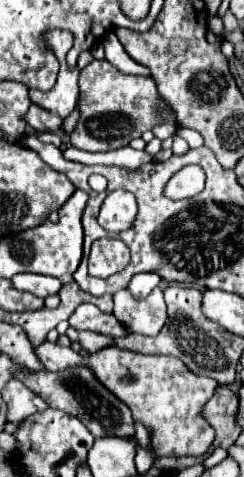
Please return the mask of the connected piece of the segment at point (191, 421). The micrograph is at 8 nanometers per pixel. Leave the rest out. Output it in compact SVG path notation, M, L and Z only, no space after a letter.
M43 342L35 348L39 362L45 370L65 370L67 366L85 364L93 366L101 384L107 386L121 402L129 406L133 412L133 420L143 422L153 430L153 450L161 456L201 456L213 444L215 432L213 428L199 416L205 402L213 396L217 382L207 376L197 376L189 368L185 368L179 358L173 356L145 356L137 352L129 352L123 348L105 348L87 358L79 356L71 348L63 348L53 342Z

